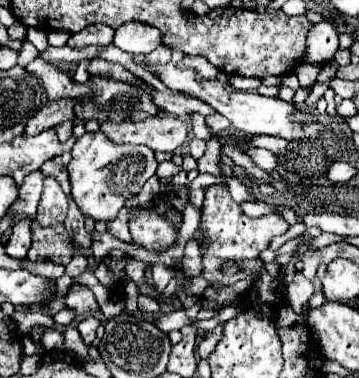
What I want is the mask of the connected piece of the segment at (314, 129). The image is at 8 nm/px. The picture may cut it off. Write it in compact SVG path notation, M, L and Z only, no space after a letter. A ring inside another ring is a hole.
M172 50L172 58L168 64L162 64L160 68L154 66L146 66L154 76L158 76L158 80L168 86L174 92L186 92L202 102L206 102L208 106L212 106L218 114L222 114L224 118L228 118L232 122L232 126L244 134L268 134L268 136L280 136L286 140L302 140L302 138L318 138L324 136L326 126L316 122L316 116L312 116L310 112L304 112L300 108L296 108L292 102L282 102L278 98L266 98L260 96L258 92L242 92L242 90L226 90L220 80L206 80L200 78L196 70L192 68L184 68L180 64L180 60L184 58L182 50Z

